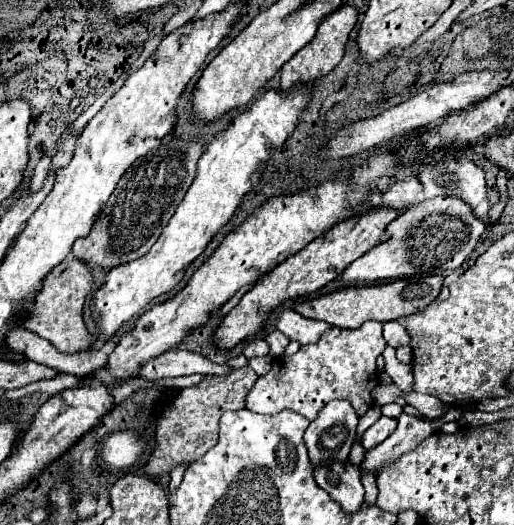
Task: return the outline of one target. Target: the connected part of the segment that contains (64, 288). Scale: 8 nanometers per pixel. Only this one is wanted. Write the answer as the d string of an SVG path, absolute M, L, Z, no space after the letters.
M68 256L60 264L60 268L56 266L54 270L50 270L50 276L46 276L46 280L42 280L42 292L38 292L38 300L34 300L34 304L30 306L30 316L26 316L26 320L22 320L22 326L26 330L38 334L40 338L46 338L60 352L66 352L66 354L86 350L92 340L82 322L82 306L84 306L86 296L92 294L92 290L94 290L94 280L84 262L70 260L70 258L74 258L74 256Z

